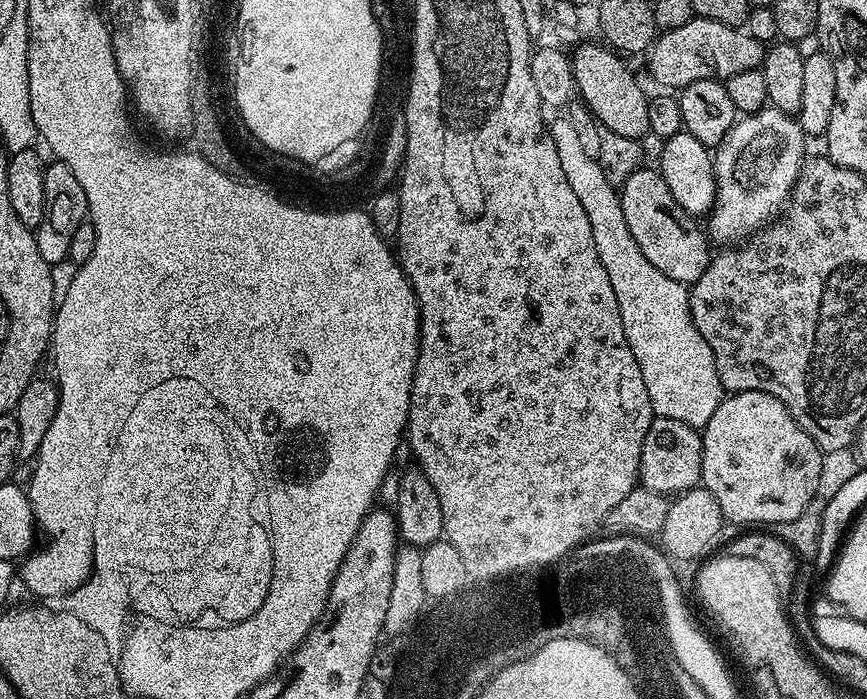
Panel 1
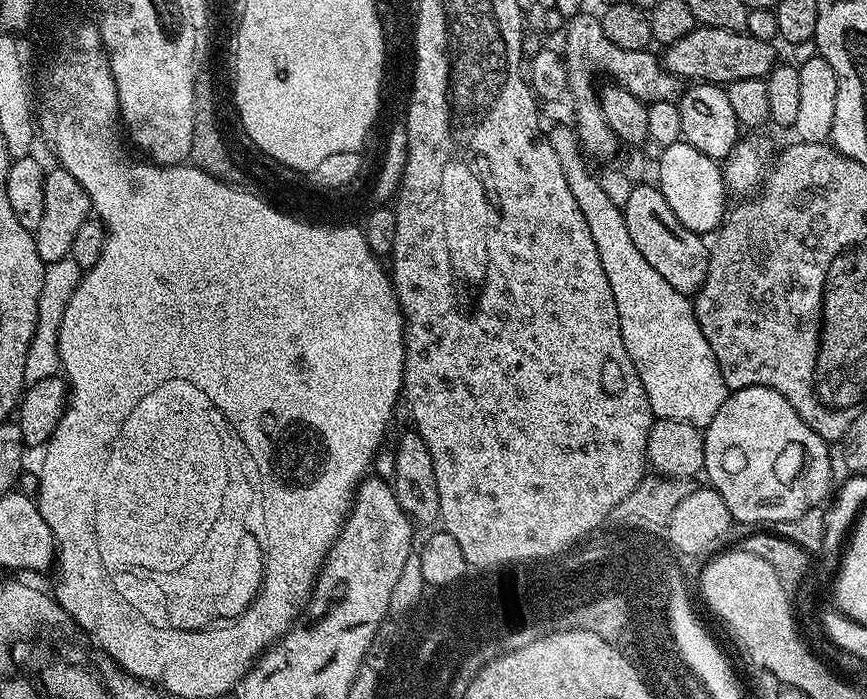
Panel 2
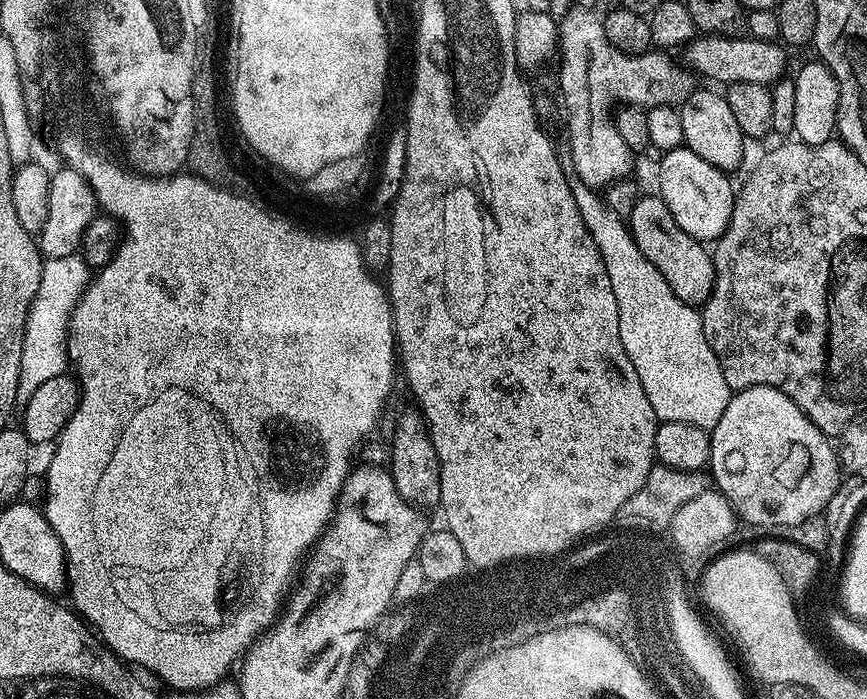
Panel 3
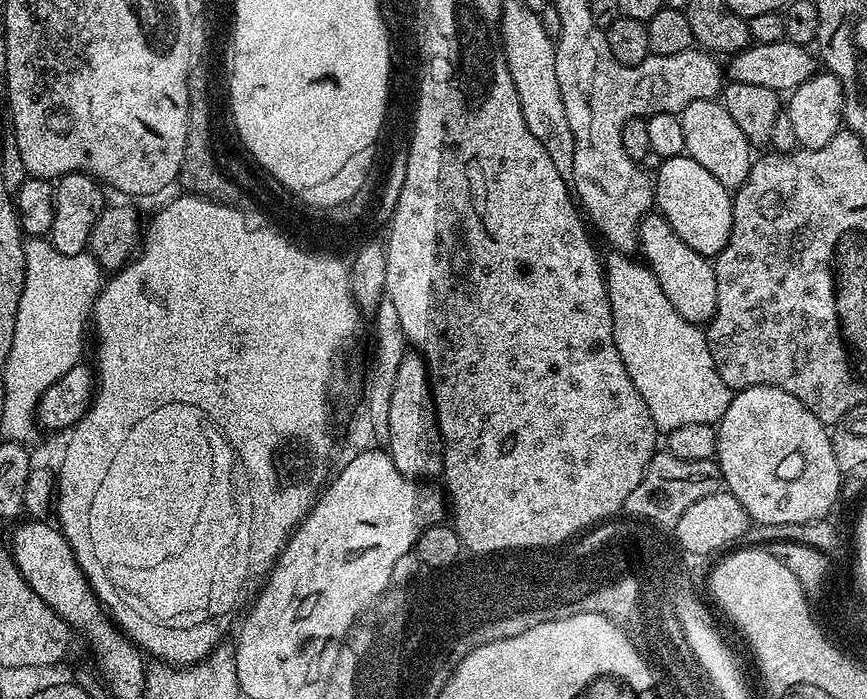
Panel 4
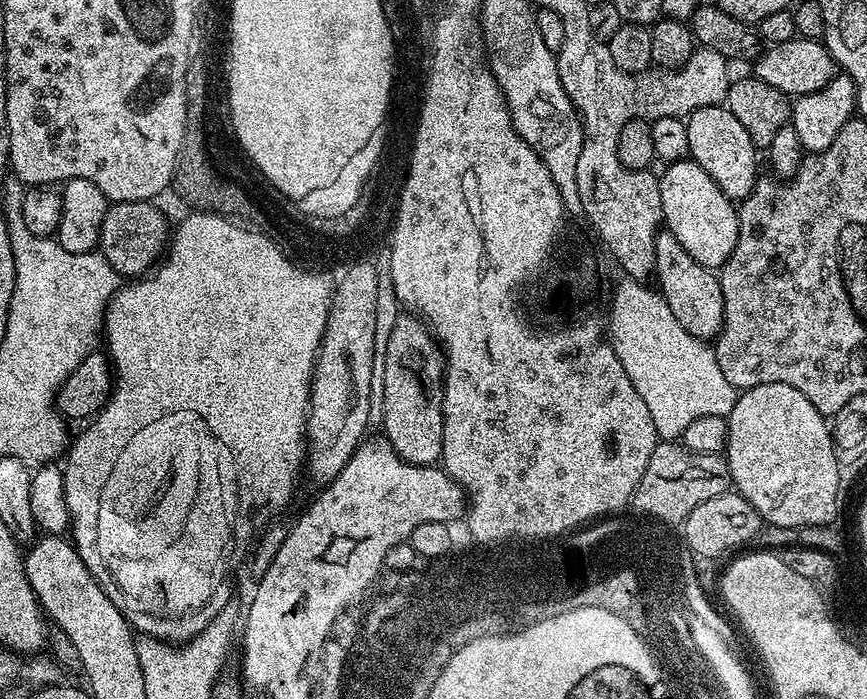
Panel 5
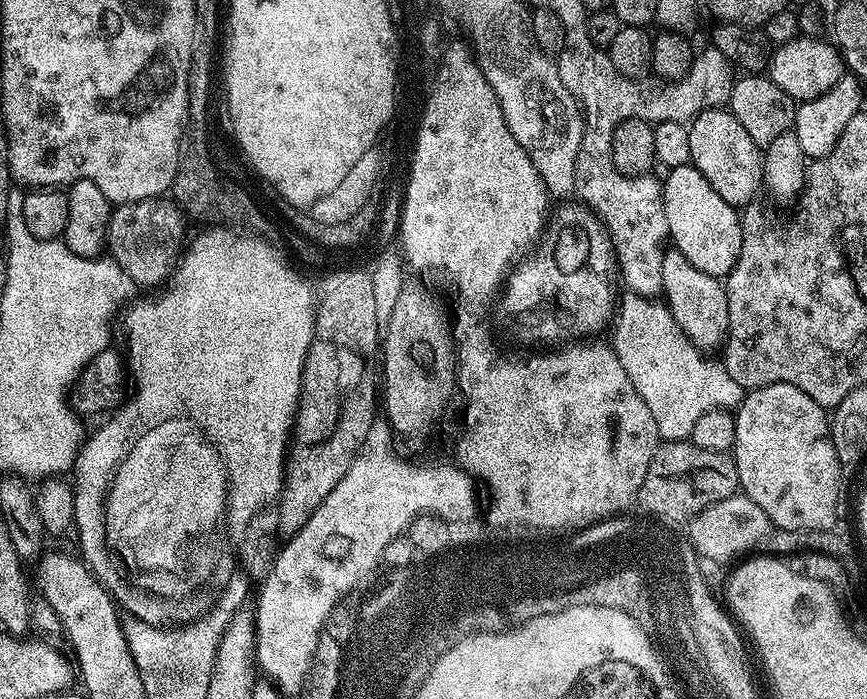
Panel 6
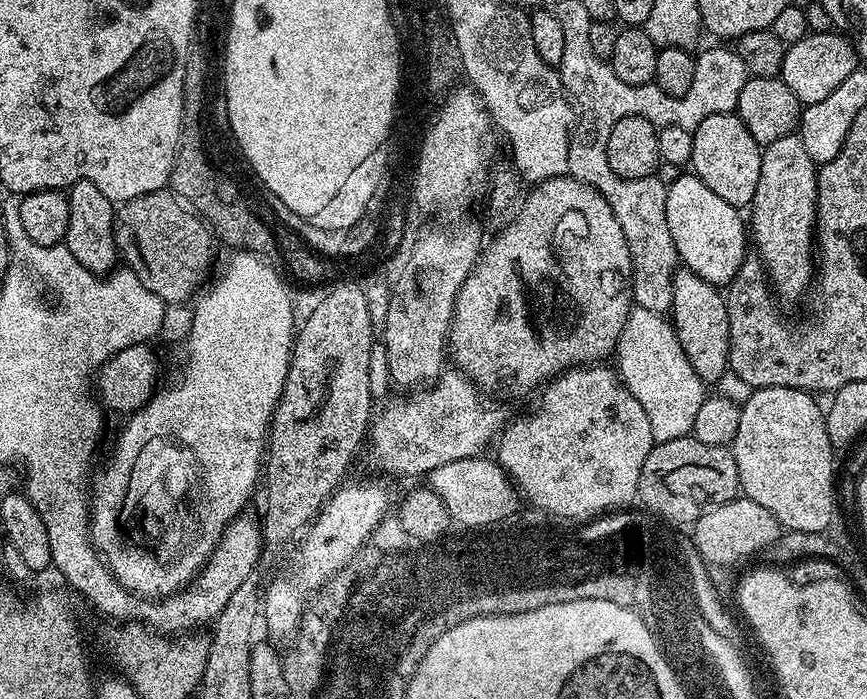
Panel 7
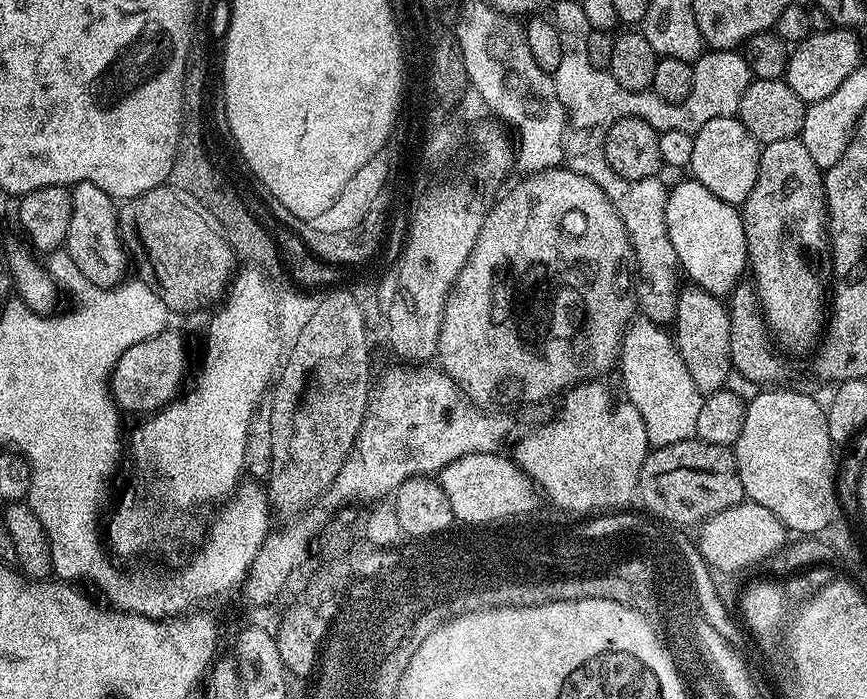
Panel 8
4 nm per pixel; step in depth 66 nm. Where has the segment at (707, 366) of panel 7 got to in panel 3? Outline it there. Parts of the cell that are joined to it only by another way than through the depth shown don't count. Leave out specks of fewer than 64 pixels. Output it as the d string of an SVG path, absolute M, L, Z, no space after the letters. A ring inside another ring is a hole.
M658 194L642 197L633 208L631 205L626 223L638 250L642 250L646 259L658 266L658 274L666 278L666 286L670 286L682 302L693 306L704 305L710 298L716 277L712 252L704 249L707 247L701 241L690 238L690 234L674 222L674 214L670 214L663 198Z

